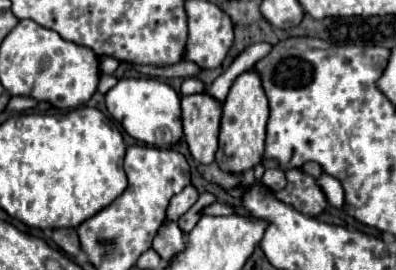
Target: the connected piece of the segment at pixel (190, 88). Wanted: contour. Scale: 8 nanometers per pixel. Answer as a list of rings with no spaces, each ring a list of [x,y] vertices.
[[[190,77],[184,79],[180,88],[182,95],[191,95],[205,91],[205,84],[198,78]]]

